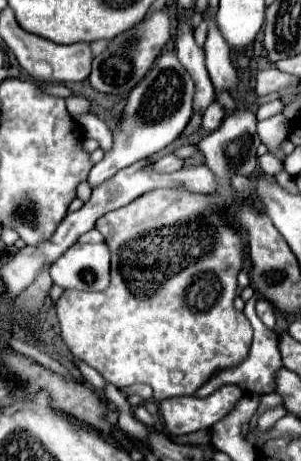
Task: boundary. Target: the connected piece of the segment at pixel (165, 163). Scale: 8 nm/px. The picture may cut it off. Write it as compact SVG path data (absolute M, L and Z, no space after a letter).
M165 154L157 162L153 162L153 170L157 170L157 172L175 172L181 166L183 166L183 160L177 158L177 156L173 156L173 154Z

